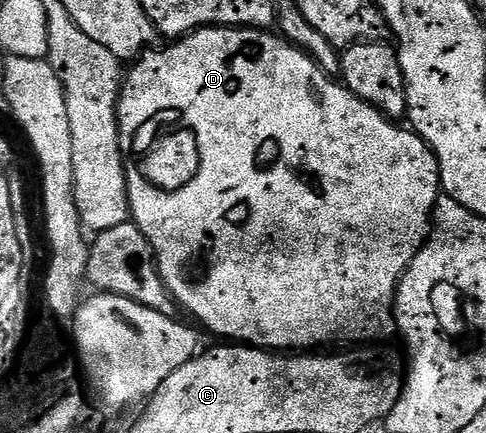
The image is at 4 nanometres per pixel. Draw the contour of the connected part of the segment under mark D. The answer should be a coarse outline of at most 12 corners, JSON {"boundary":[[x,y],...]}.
{"boundary":[[281,35],[123,75],[182,312],[278,353],[395,327],[437,155]]}

